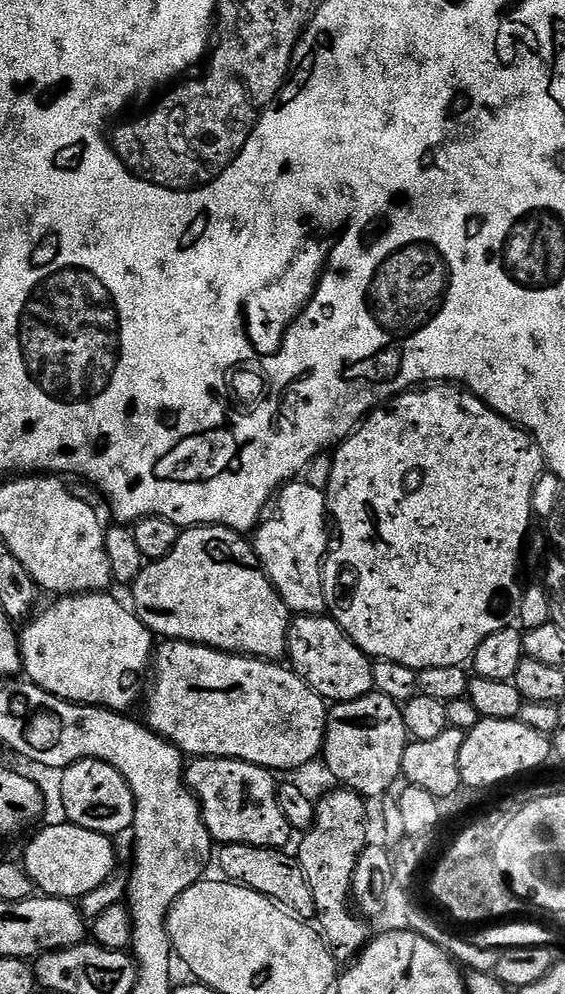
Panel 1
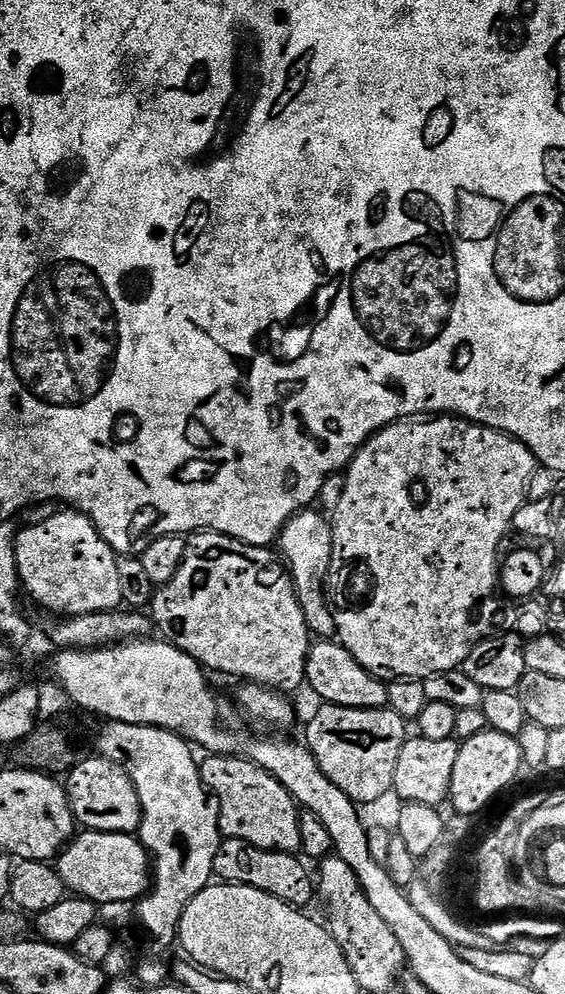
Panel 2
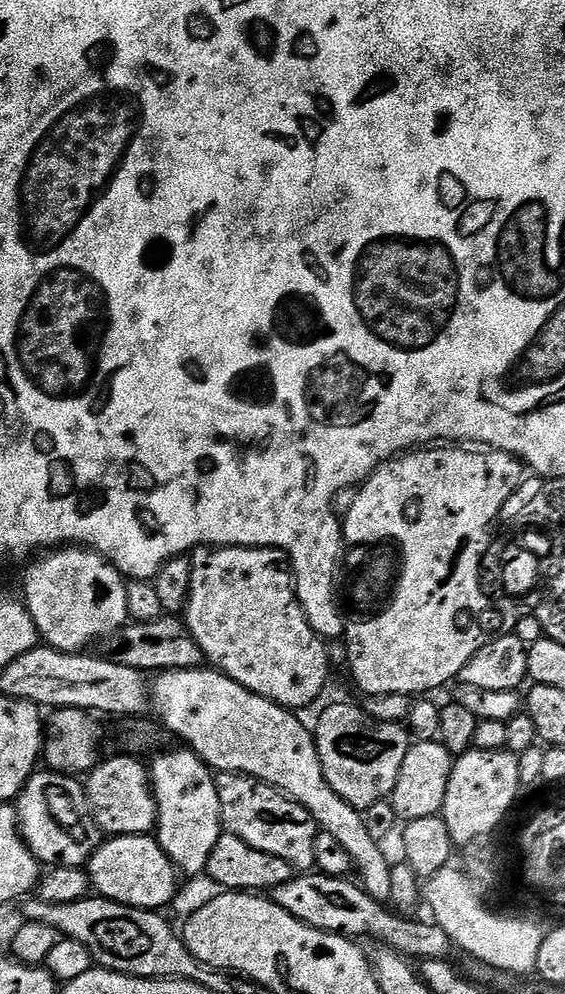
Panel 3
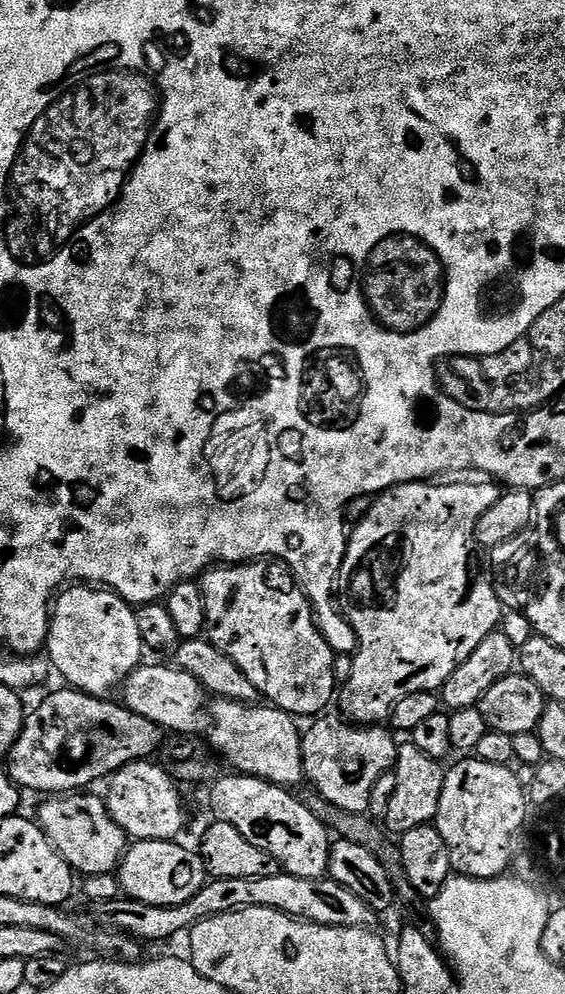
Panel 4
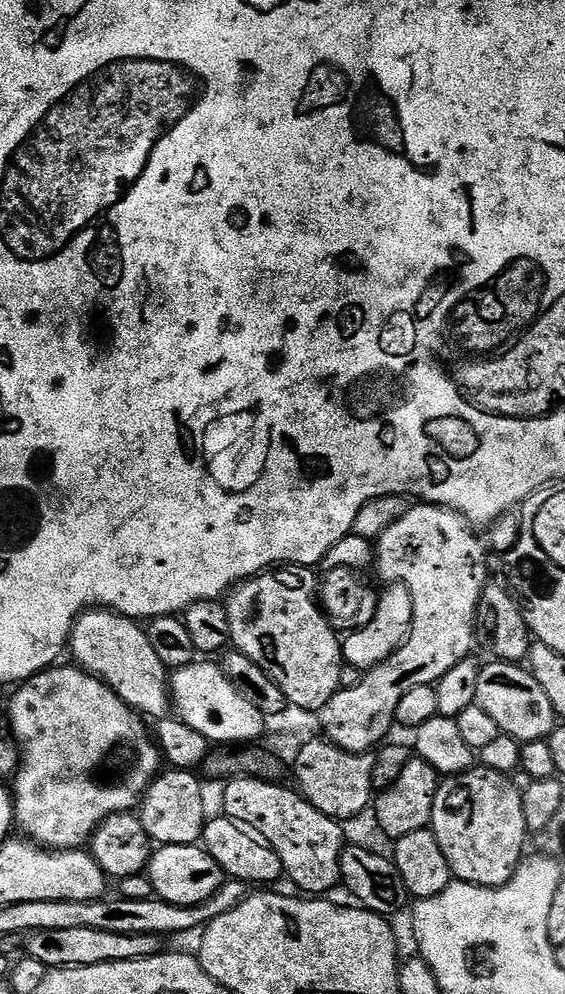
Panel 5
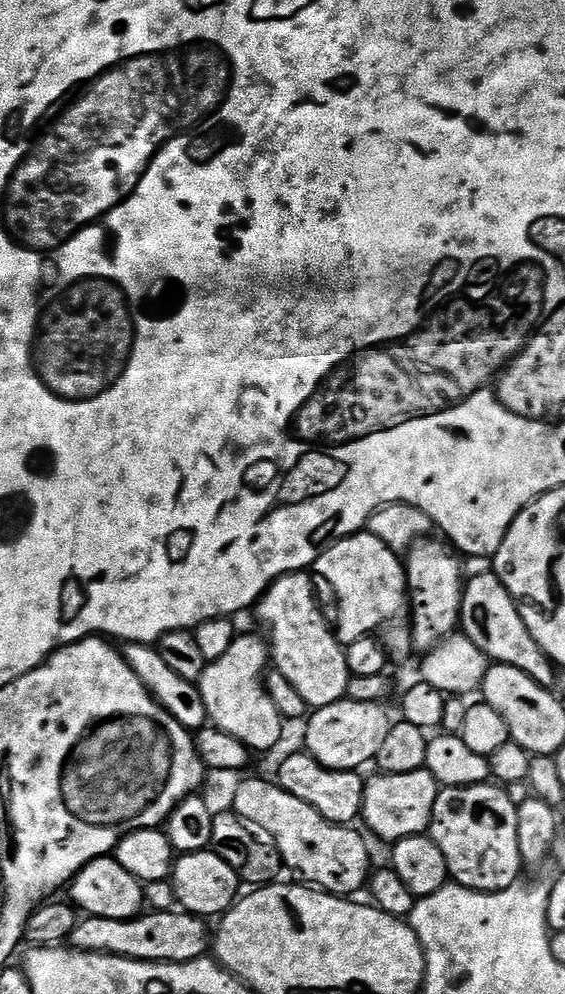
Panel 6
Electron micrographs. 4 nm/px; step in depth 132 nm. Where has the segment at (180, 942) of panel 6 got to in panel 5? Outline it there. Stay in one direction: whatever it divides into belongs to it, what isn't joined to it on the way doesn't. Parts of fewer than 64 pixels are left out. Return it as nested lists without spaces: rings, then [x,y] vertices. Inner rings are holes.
[[[81,926],[75,930],[42,930],[31,933],[26,940],[26,952],[50,970],[55,970],[150,958],[160,955],[160,944],[161,937],[154,934],[110,934],[106,930],[89,930],[86,926]]]

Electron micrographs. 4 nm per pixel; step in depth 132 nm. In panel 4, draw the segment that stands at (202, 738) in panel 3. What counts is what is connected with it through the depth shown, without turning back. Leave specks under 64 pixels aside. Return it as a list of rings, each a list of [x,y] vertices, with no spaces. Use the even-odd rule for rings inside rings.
[[[213,699],[210,704],[210,716],[212,712],[212,736],[210,743],[217,753],[225,761],[233,764],[237,773],[246,776],[256,776],[260,780],[266,780],[269,784],[281,786],[299,785],[304,780],[304,763],[302,762],[302,728],[301,725],[288,712],[275,706],[253,706],[239,704],[233,700]]]

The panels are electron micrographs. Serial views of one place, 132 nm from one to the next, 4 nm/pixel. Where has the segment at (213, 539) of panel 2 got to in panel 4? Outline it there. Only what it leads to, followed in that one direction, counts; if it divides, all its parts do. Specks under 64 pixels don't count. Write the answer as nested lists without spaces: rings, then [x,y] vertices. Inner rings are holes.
[[[261,558],[255,562],[246,564],[234,564],[231,566],[216,566],[211,570],[203,573],[202,587],[204,589],[204,597],[206,598],[206,639],[214,646],[218,646],[218,650],[222,650],[222,654],[226,654],[238,666],[238,670],[242,670],[242,674],[246,674],[246,678],[250,678],[250,682],[254,682],[254,686],[259,690],[261,697],[269,705],[281,708],[284,712],[288,712],[294,718],[300,716],[308,716],[307,718],[315,718],[325,711],[324,708],[328,703],[333,703],[334,697],[338,692],[338,685],[334,678],[334,662],[337,653],[332,651],[331,646],[326,642],[326,638],[322,638],[322,634],[316,625],[316,617],[314,609],[308,595],[304,592],[303,587],[298,583],[297,577],[283,563],[269,562],[267,559]]]

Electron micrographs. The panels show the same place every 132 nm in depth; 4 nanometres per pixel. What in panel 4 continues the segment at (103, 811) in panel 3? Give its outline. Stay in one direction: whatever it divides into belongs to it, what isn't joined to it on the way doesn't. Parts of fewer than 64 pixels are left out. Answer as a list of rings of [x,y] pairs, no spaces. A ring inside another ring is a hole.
[[[138,759],[113,773],[107,781],[106,803],[110,818],[122,826],[122,830],[133,841],[137,840],[176,840],[184,828],[184,800],[180,797],[181,785],[172,779],[164,769],[163,763],[154,763],[151,759]]]

